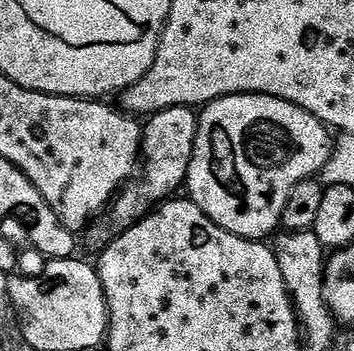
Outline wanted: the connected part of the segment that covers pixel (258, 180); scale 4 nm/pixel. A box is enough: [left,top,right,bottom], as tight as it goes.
[186,93,332,241]

